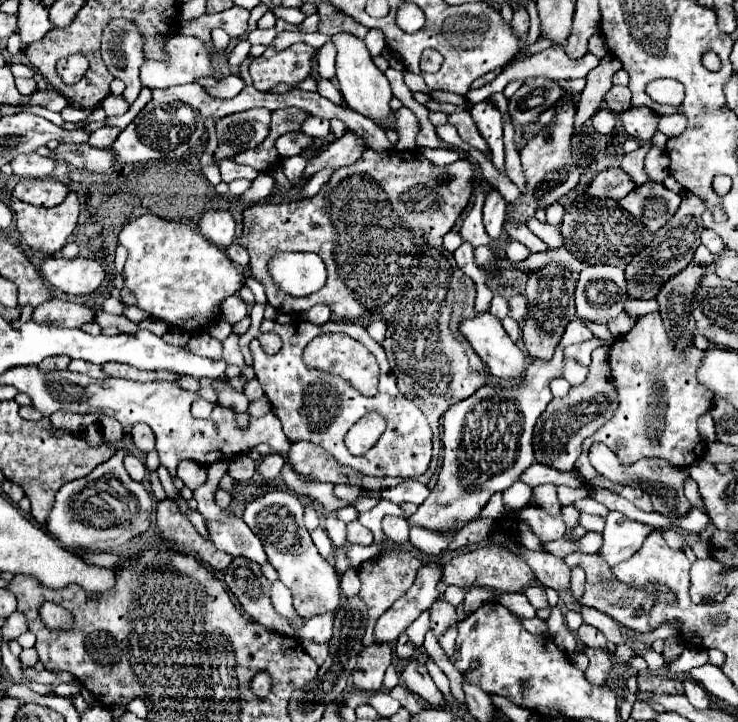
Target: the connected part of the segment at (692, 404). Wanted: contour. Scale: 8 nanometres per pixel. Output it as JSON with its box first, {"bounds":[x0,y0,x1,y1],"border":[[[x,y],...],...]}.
{"bounds":[575,313,713,511],"border":[[[649,313],[639,319],[627,337],[617,339],[611,345],[611,377],[619,393],[619,409],[609,423],[605,423],[593,437],[583,441],[583,453],[575,463],[575,469],[589,481],[617,491],[617,495],[629,499],[641,511],[653,511],[649,495],[641,489],[615,485],[607,479],[599,479],[589,463],[587,451],[595,441],[605,443],[621,461],[633,463],[641,457],[663,457],[673,465],[693,465],[705,451],[701,435],[697,431],[697,419],[711,409],[713,393],[697,381],[697,365],[703,359],[703,351],[689,347],[683,357],[677,353],[673,341],[661,323],[659,313]]]}

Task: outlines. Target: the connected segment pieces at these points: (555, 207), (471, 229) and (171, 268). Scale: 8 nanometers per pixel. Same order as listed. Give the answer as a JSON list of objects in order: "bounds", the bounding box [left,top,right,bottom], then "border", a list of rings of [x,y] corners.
[{"bounds":[545,203,563,225],"border":[[[561,203],[549,205],[545,211],[545,221],[551,225],[557,225],[557,223],[561,223],[561,219],[563,219],[563,205]]]},{"bounds":[459,191,493,247],"border":[[[475,191],[473,207],[467,213],[467,217],[463,219],[463,225],[461,225],[461,231],[459,231],[463,241],[469,241],[473,247],[479,247],[479,245],[489,245],[491,247],[493,245],[493,239],[487,235],[487,231],[483,227],[483,221],[481,221],[483,201],[485,201],[485,193],[483,191]]]},{"bounds":[119,215,249,331],"border":[[[141,215],[127,223],[119,233],[119,243],[127,247],[129,259],[125,263],[125,287],[133,293],[137,307],[171,327],[183,331],[197,331],[219,315],[219,305],[225,297],[241,289],[249,275],[243,275],[235,263],[229,261],[223,249],[209,243],[203,235],[195,233],[189,225],[179,221],[167,221],[157,215]]]}]

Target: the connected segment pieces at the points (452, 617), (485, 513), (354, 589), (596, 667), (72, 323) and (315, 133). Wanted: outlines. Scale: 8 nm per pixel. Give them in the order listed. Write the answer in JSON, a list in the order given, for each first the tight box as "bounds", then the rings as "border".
[{"bounds":[431,599,457,637],"border":[[[437,599],[431,607],[431,629],[435,637],[441,637],[449,627],[457,623],[457,611],[453,605],[449,605],[445,599]]]},{"bounds":[479,493,505,519],"border":[[[495,493],[487,505],[481,509],[479,517],[491,517],[491,519],[499,519],[505,515],[505,503],[503,503],[503,493]]]},{"bounds":[341,569,359,599],"border":[[[349,569],[347,573],[341,575],[341,593],[349,599],[353,595],[359,595],[359,579],[357,579],[357,569]]]},{"bounds":[583,647,613,685],"border":[[[583,647],[583,653],[589,657],[589,667],[585,671],[585,677],[589,679],[589,683],[605,685],[609,673],[613,669],[611,653],[605,653],[601,649],[591,649],[591,647]]]},{"bounds":[33,301,93,327],"border":[[[49,301],[45,305],[39,305],[33,311],[33,321],[57,325],[57,327],[81,327],[83,323],[93,321],[93,309],[85,307],[81,303],[69,303],[69,301]]]},{"bounds":[301,117,329,137],"border":[[[307,117],[301,123],[301,133],[309,135],[309,137],[325,137],[329,133],[329,119],[321,119],[321,117]]]}]

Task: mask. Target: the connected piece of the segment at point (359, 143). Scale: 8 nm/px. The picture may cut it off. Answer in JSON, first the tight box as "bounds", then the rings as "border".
{"bounds":[303,133,365,179],"border":[[[345,133],[341,139],[329,143],[319,155],[308,160],[303,179],[311,179],[317,171],[325,167],[331,167],[335,171],[335,169],[353,165],[361,157],[363,149],[365,149],[365,141],[361,137],[353,133]]]}

